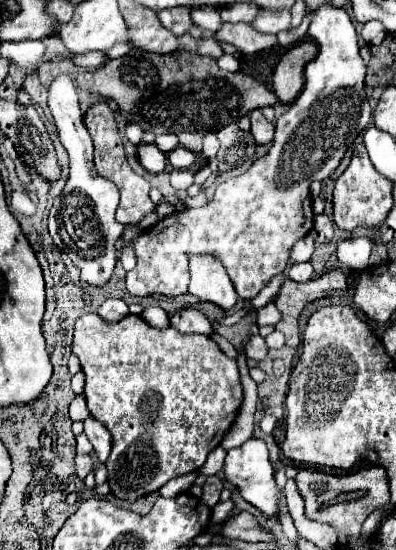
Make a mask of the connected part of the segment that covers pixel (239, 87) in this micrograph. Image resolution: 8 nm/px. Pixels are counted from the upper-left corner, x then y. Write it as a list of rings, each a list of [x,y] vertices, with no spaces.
[[[130,51],[118,59],[108,61],[104,67],[100,67],[94,73],[80,73],[76,77],[76,85],[82,91],[96,91],[98,95],[110,99],[118,105],[120,115],[126,119],[126,123],[136,123],[144,131],[152,131],[154,135],[162,133],[208,133],[218,131],[224,125],[240,121],[244,115],[248,115],[254,109],[262,107],[274,107],[276,95],[262,83],[258,83],[254,77],[244,73],[228,73],[222,71],[212,57],[202,57],[198,53],[190,51],[178,51],[178,53],[146,53],[146,51]]]

